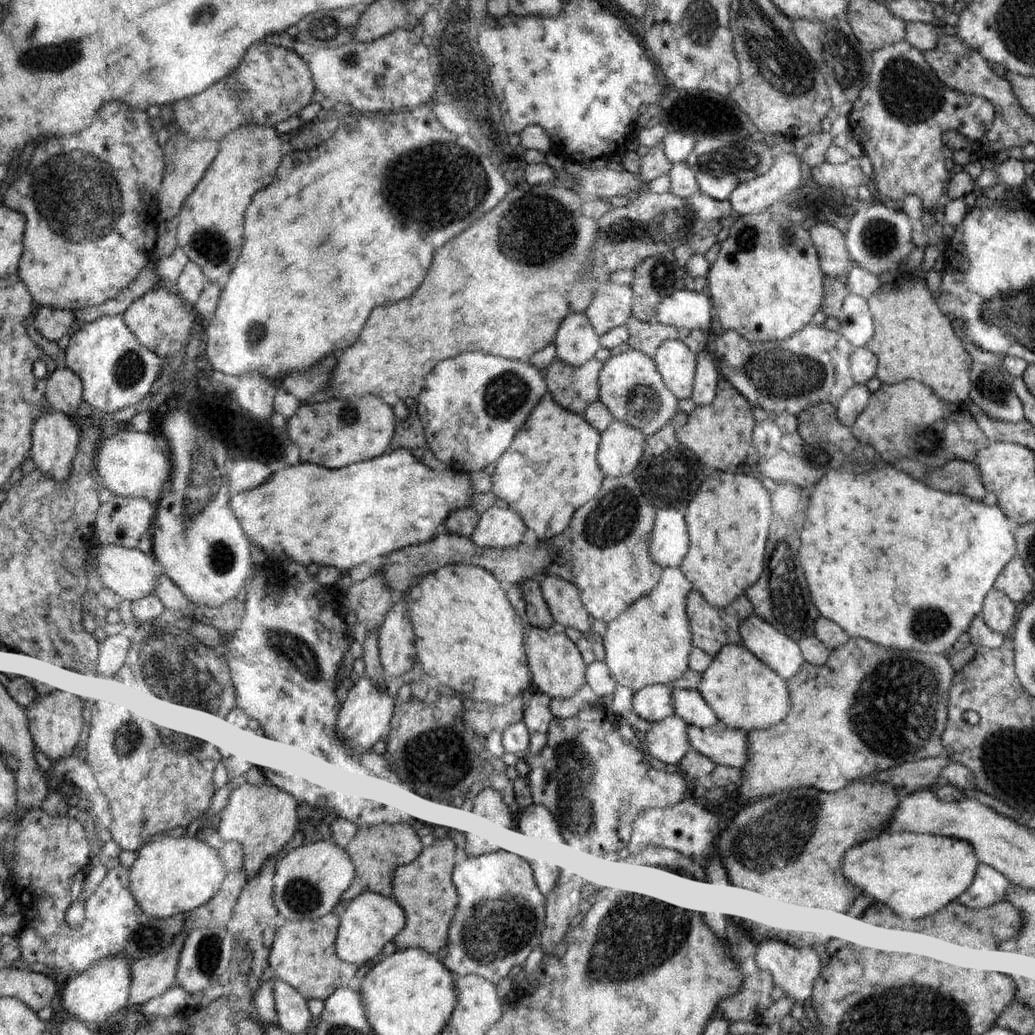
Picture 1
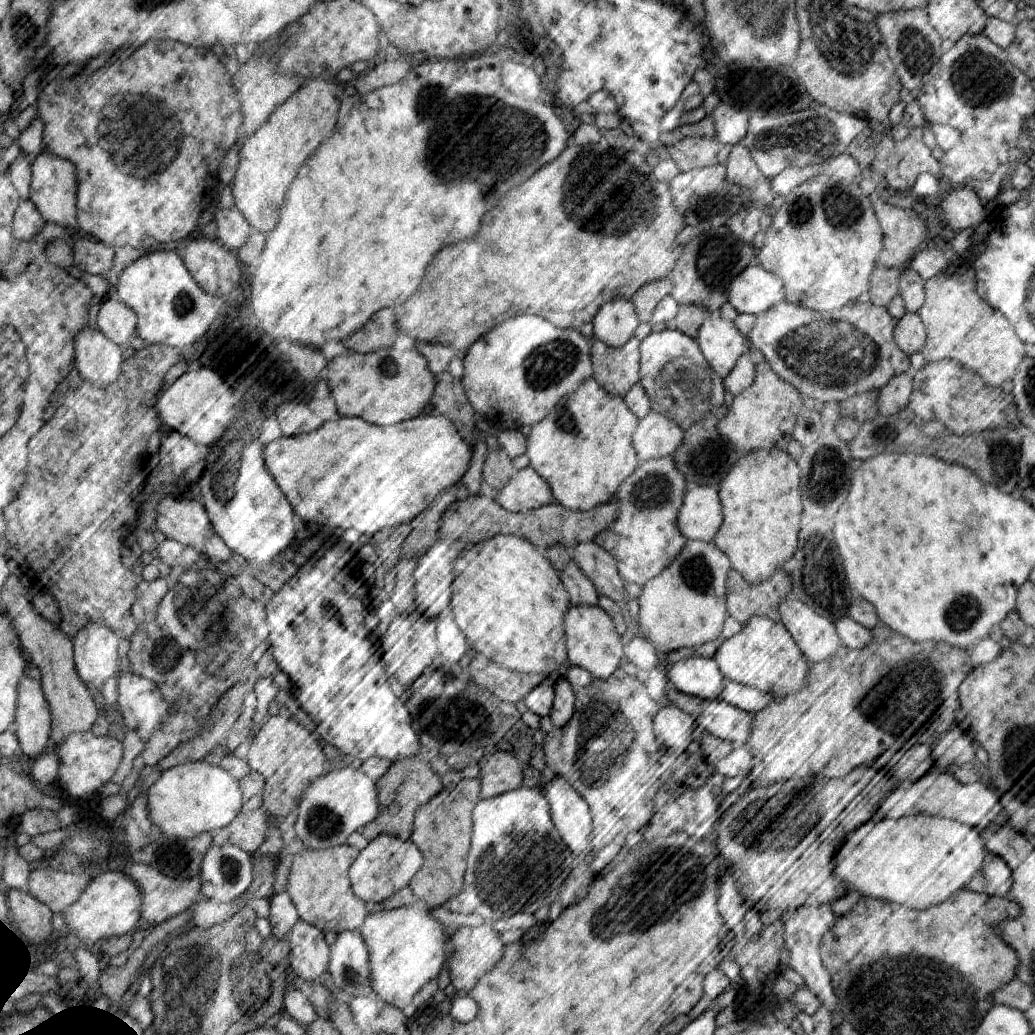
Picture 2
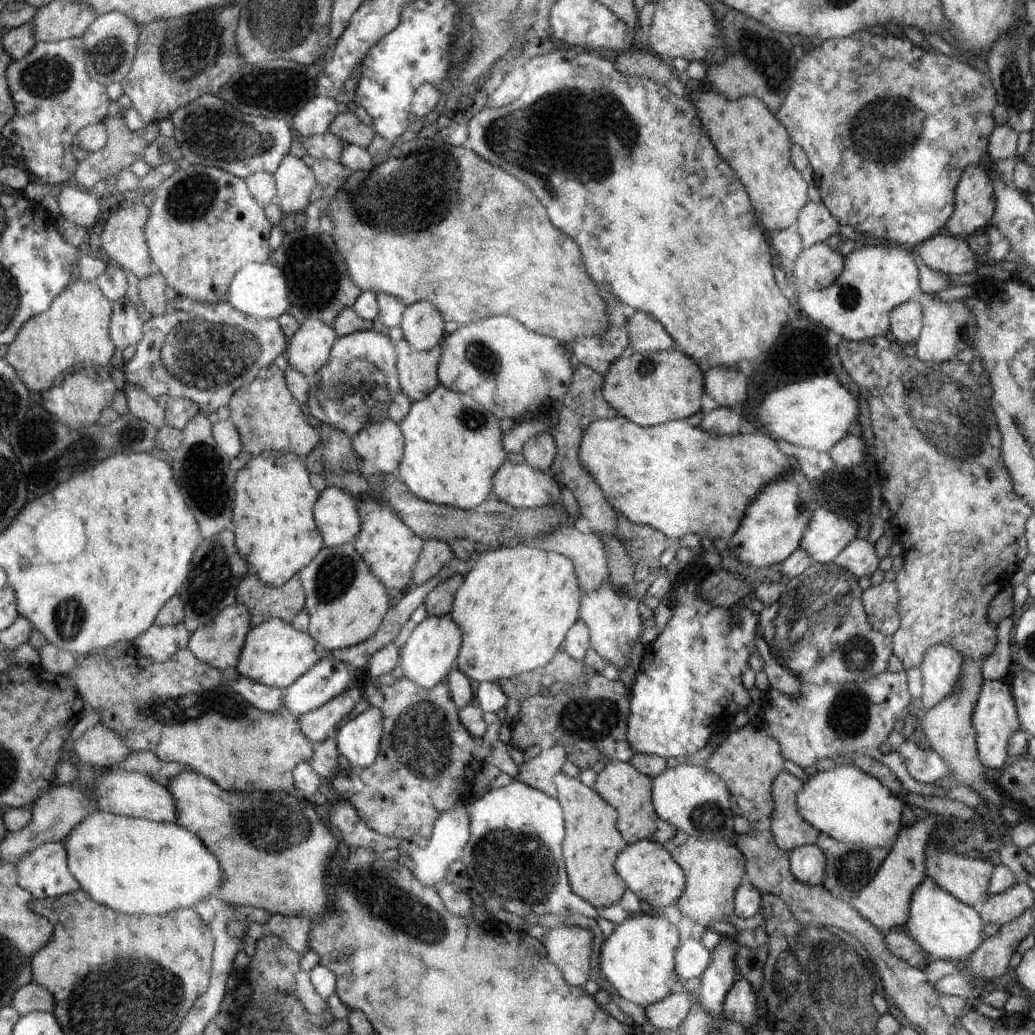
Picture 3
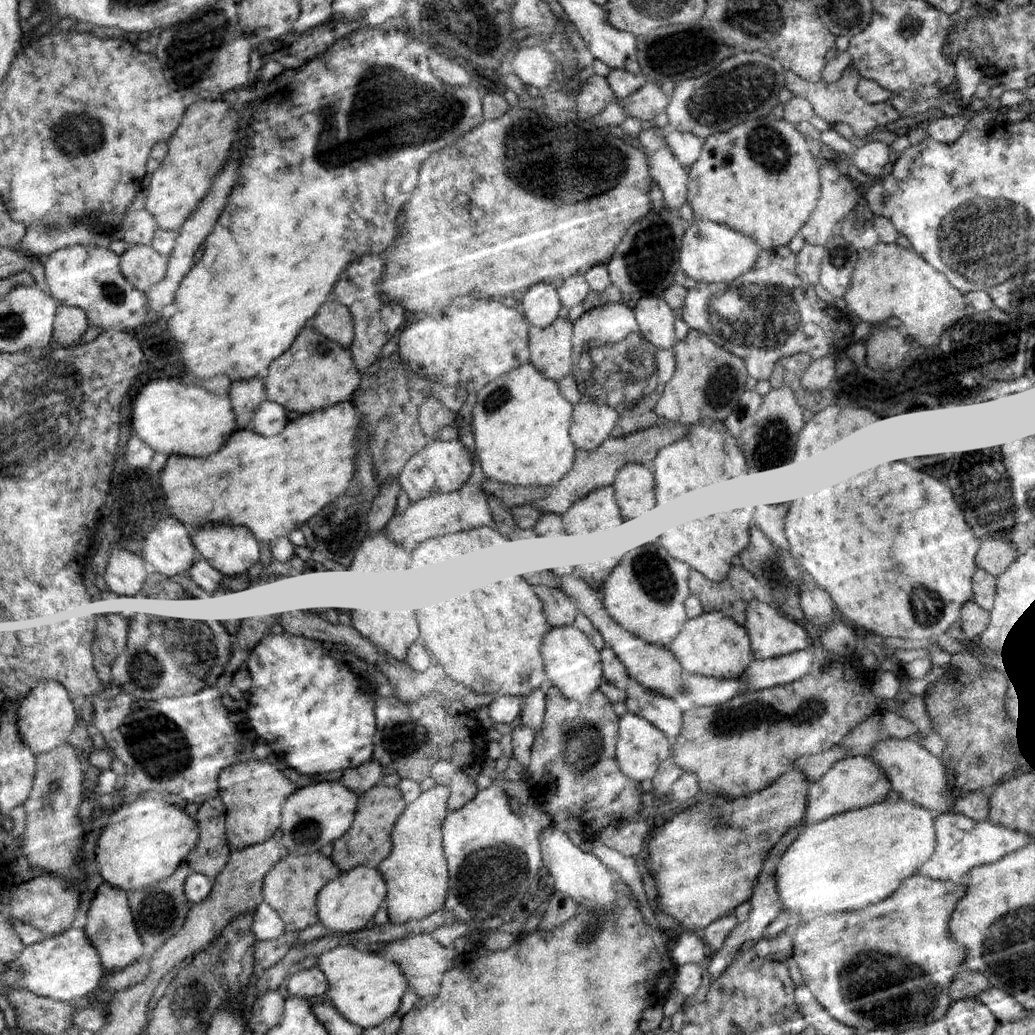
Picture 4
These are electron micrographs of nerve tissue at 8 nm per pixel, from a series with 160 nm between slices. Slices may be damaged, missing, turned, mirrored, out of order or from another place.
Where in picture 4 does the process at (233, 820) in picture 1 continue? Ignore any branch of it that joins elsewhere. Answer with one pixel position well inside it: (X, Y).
(253, 792)

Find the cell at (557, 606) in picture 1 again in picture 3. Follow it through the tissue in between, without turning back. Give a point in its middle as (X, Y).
(436, 554)

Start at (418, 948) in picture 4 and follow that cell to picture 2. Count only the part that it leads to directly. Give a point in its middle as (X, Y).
(476, 949)

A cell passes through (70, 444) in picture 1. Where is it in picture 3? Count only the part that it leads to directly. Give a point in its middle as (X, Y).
(948, 328)

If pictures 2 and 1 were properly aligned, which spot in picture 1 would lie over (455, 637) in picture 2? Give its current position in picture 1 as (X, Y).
(429, 675)

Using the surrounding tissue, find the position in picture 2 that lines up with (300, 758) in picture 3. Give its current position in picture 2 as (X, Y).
(734, 758)

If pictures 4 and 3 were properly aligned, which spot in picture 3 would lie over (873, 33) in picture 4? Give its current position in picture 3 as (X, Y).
(75, 79)

